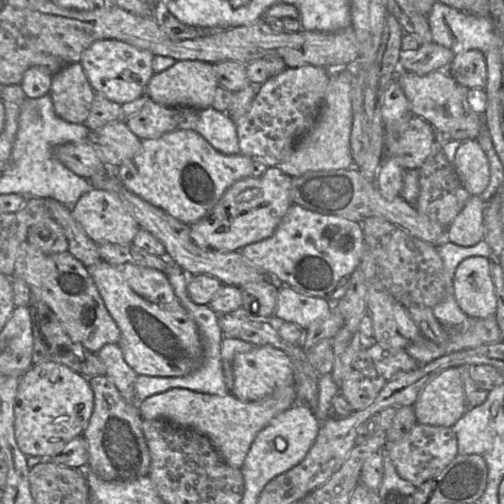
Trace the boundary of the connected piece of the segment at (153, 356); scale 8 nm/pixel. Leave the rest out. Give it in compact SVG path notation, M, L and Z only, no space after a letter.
M103 260L87 269L108 312L120 329L119 346L123 357L138 375L179 377L200 368L204 360L204 349L198 328L178 300L164 272L134 264L112 265Z

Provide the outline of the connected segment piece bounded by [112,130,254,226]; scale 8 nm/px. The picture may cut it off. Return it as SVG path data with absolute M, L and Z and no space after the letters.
M177 130L164 134L157 139L141 141L140 151L129 161L115 170L115 175L126 189L158 207L175 219L191 226L204 218L236 181L251 176L253 159L242 153L225 155L214 149L195 130Z

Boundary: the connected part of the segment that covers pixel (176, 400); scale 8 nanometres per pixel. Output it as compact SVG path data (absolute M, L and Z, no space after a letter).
M291 385L280 387L271 396L251 402L241 401L231 393L217 396L188 389L171 389L140 401L138 407L143 419L163 419L205 435L226 464L241 469L257 433L275 416L297 403L295 387Z

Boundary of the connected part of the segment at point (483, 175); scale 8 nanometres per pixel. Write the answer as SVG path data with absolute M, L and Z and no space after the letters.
M462 141L454 158L455 170L470 195L483 195L490 181L490 165L480 144Z

